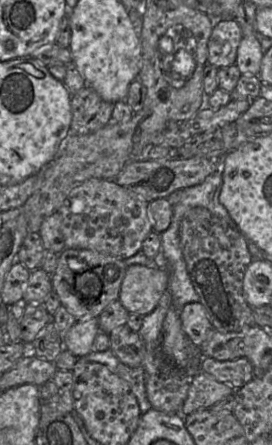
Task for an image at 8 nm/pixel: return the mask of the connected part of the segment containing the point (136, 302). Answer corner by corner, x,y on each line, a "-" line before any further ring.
140,264
127,266
118,300
129,313
145,316
156,308
168,282
166,269

